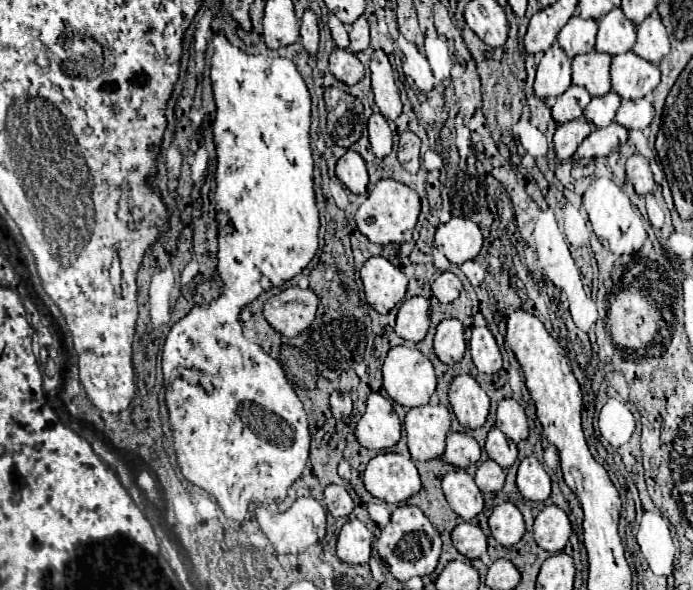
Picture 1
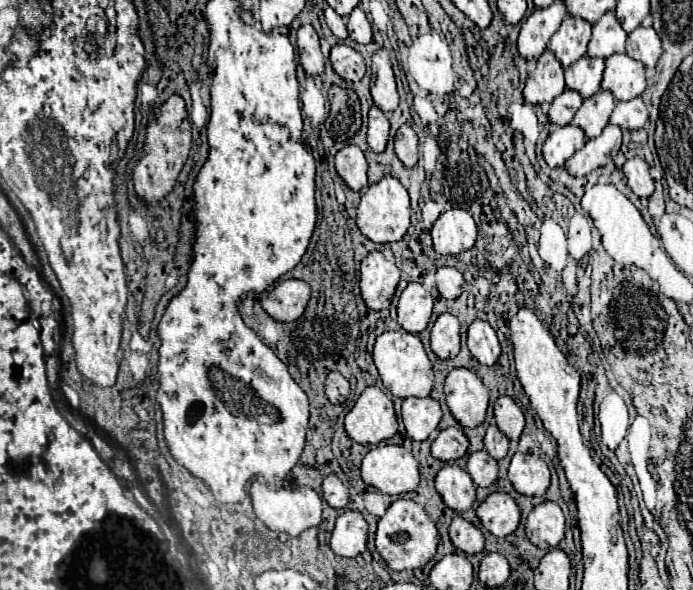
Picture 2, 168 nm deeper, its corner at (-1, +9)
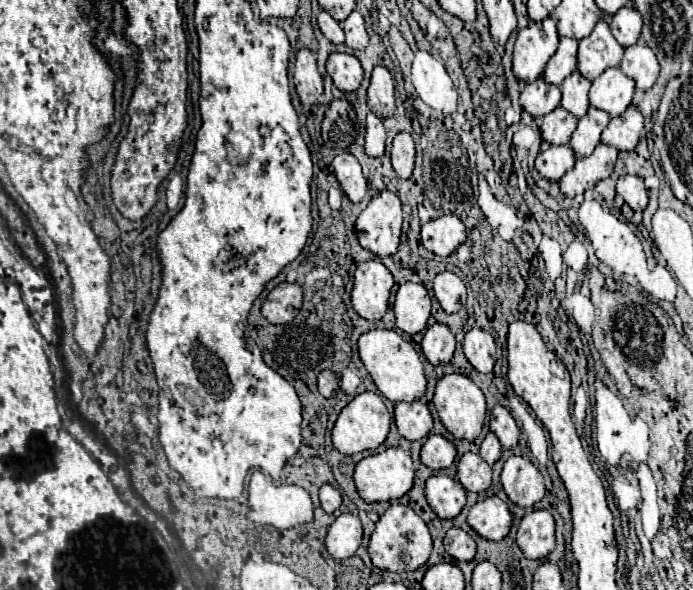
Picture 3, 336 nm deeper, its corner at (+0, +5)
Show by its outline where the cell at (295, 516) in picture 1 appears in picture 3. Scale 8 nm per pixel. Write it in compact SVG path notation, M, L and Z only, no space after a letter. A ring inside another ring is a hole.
M253 470L249 480L249 512L247 519L256 524L269 524L279 530L293 528L297 524L313 522L313 502L307 490L295 484L277 484L269 476L265 476L259 470Z

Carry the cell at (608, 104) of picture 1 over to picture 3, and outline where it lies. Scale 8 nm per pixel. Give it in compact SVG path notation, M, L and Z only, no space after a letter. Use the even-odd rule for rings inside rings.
M589 108L587 114L583 118L579 118L577 130L573 132L571 142L569 142L569 146L577 158L589 156L595 150L595 146L599 144L601 132L607 124L609 124L609 114L601 112L597 108Z

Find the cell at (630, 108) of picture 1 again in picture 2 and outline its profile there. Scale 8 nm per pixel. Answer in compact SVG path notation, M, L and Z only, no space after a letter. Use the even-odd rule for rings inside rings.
M640 96L626 102L616 102L616 108L610 116L610 124L620 126L622 130L638 130L646 122L648 122L648 110Z

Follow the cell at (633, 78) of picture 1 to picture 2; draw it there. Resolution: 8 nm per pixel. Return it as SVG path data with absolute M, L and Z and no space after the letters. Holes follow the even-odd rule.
M614 54L606 58L602 88L610 90L616 100L630 100L640 96L646 88L646 68L628 54Z

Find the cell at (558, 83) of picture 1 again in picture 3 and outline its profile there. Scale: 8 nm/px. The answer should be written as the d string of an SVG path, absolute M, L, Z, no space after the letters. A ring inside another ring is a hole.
M543 78L527 84L519 98L521 108L529 112L533 118L553 112L559 106L559 102L561 102L561 90L553 84L545 84Z

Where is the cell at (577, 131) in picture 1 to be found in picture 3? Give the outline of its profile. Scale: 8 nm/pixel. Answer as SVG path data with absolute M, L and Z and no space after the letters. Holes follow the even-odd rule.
M549 146L547 150L539 152L535 160L537 172L549 182L559 182L561 176L573 168L573 164L575 164L575 154L569 146Z

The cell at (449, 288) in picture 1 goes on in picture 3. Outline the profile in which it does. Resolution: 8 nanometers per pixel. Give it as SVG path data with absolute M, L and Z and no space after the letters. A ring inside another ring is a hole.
M441 272L435 276L433 294L447 314L459 312L465 304L465 298L467 298L463 280L453 272Z

